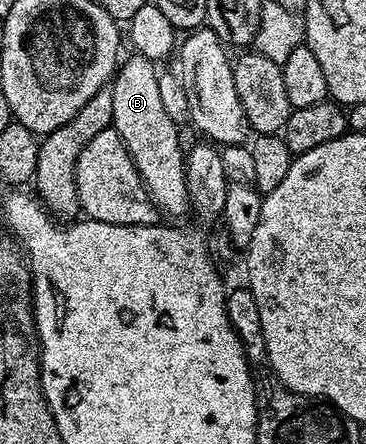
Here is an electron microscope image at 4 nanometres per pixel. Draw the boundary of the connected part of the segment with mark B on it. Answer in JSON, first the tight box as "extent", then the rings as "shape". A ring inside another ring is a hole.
{"extent":[112,53,190,220],"shape":[[[140,53],[131,55],[127,62],[125,59],[117,67],[112,79],[112,129],[122,138],[155,206],[163,215],[171,214],[174,217],[171,219],[178,220],[190,206],[190,193],[186,190],[184,145],[178,139],[178,126],[173,116],[166,111],[162,86],[154,71],[155,63]]]}

